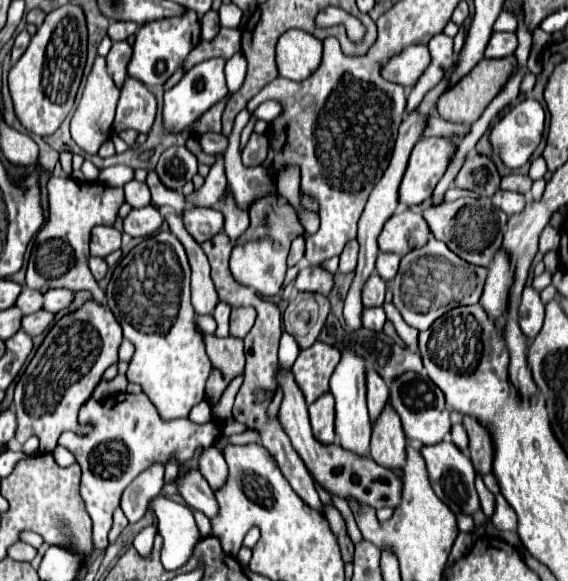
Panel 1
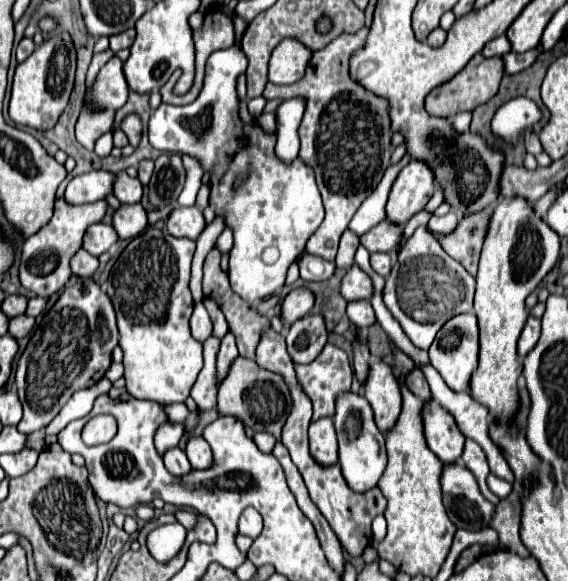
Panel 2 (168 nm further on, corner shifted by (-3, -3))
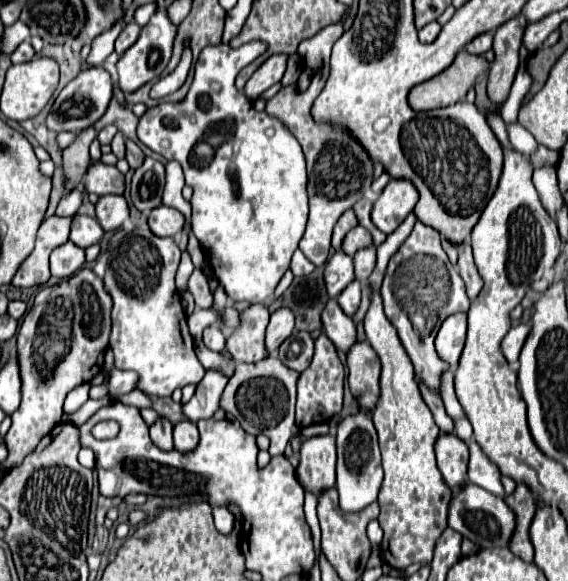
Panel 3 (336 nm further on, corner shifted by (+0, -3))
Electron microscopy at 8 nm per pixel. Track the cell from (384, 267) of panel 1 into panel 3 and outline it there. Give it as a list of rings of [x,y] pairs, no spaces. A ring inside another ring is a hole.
[[[369,246],[369,248],[357,250],[353,254],[353,266],[355,266],[355,280],[365,282],[375,268],[375,248]]]

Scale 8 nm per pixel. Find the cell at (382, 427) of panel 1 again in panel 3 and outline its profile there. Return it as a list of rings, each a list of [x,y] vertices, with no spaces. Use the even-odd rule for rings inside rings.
[[[355,342],[347,352],[347,382],[355,400],[365,408],[375,408],[379,394],[381,364],[367,342]]]

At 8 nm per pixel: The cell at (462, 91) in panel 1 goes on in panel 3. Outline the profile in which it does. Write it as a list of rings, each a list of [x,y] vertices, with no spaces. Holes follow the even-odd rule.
[[[461,50],[457,52],[449,68],[445,68],[435,78],[429,78],[413,86],[407,98],[409,106],[421,112],[421,110],[435,110],[455,104],[465,98],[467,90],[475,84],[475,78],[485,70],[489,70],[487,60]]]

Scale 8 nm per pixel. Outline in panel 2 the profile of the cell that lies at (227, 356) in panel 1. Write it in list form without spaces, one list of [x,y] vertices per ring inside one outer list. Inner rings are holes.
[[[238,356],[232,362],[232,366],[228,368],[226,378],[220,382],[216,410],[224,416],[234,416],[234,418],[246,422],[254,432],[264,430],[264,432],[274,434],[276,440],[280,440],[280,430],[290,412],[288,386],[284,384],[282,376],[262,370],[260,366],[256,366],[254,360]]]

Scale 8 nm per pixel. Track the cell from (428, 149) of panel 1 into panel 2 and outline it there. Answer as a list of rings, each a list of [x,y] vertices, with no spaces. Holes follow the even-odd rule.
[[[410,160],[410,164],[402,168],[392,184],[386,204],[386,218],[396,224],[408,222],[414,214],[424,210],[428,198],[432,198],[434,192],[436,178],[432,178],[432,170],[428,170],[428,164]]]

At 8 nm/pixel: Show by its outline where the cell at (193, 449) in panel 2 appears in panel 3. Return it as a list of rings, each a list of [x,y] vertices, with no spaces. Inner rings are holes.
[[[181,420],[173,426],[173,444],[181,452],[189,452],[197,446],[199,442],[199,432],[197,426],[189,420]]]

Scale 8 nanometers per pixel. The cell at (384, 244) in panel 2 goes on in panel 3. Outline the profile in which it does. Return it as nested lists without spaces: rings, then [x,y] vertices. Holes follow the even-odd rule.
[[[359,224],[353,230],[349,230],[349,234],[345,234],[345,242],[341,244],[341,250],[349,256],[353,256],[357,250],[371,246],[371,234]]]

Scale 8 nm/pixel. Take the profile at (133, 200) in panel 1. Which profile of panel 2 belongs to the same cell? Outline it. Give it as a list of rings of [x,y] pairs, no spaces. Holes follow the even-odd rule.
[[[120,172],[114,182],[114,196],[122,204],[138,204],[142,200],[142,184],[138,178],[130,178],[126,172]]]

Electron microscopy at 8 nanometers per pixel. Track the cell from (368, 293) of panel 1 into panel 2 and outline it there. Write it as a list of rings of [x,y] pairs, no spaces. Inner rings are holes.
[[[352,266],[342,280],[342,296],[348,302],[354,302],[356,298],[370,300],[372,292],[374,292],[374,288],[372,288],[370,276],[366,272],[362,272],[358,266]]]

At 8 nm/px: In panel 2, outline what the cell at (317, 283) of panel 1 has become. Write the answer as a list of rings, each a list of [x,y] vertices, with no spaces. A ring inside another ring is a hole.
[[[304,286],[290,290],[282,302],[282,318],[288,324],[306,316],[310,310],[312,310],[312,294],[308,294],[308,290],[304,290]]]

